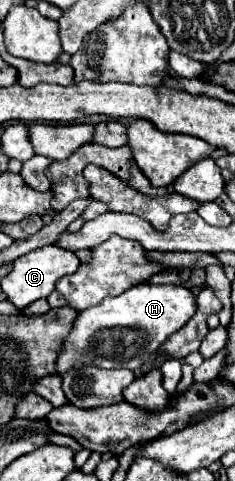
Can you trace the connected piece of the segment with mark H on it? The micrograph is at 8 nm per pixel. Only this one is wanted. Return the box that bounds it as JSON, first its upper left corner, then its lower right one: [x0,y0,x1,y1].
[57,284,195,374]

